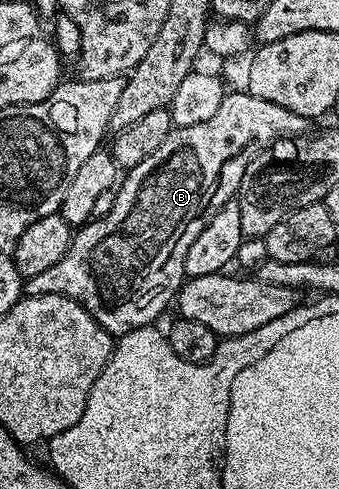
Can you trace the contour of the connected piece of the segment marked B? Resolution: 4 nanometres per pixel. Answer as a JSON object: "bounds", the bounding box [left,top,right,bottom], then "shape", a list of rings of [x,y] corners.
{"bounds":[24,92,307,336],"shape":[[[242,92],[242,94],[226,93],[215,116],[211,116],[209,120],[205,120],[203,123],[192,124],[190,127],[176,127],[170,130],[167,140],[163,140],[163,144],[159,144],[159,148],[155,148],[155,152],[151,152],[151,156],[147,156],[147,160],[143,160],[143,164],[139,164],[133,170],[128,171],[120,179],[119,185],[116,187],[117,195],[115,196],[115,204],[111,207],[111,212],[108,212],[107,216],[102,218],[94,218],[80,227],[74,233],[67,252],[63,252],[63,260],[59,260],[59,264],[51,264],[51,268],[47,268],[47,272],[39,272],[39,276],[31,276],[24,279],[24,293],[28,296],[39,296],[40,294],[62,294],[67,296],[80,304],[108,334],[114,336],[135,332],[135,328],[154,325],[158,321],[156,318],[168,306],[170,309],[174,305],[177,293],[181,291],[182,285],[186,281],[185,265],[187,264],[187,252],[191,248],[191,244],[195,244],[195,239],[199,237],[199,232],[203,232],[203,228],[207,224],[211,224],[211,216],[215,216],[215,212],[219,212],[221,206],[234,201],[237,189],[241,187],[243,172],[247,172],[247,164],[251,164],[254,156],[261,153],[262,150],[265,150],[278,138],[292,138],[304,135],[307,130],[305,126],[307,126],[306,118],[291,112],[287,108],[283,108],[279,104],[271,104],[271,100],[259,100],[259,96],[248,92]]]}

